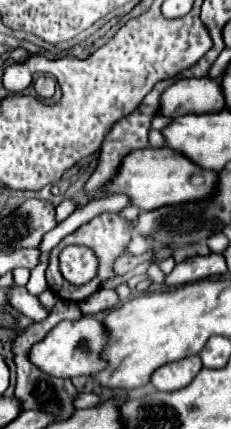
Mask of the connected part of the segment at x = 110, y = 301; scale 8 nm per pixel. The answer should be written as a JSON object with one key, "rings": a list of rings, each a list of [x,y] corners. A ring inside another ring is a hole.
{"rings":[[[98,290],[94,296],[80,302],[80,308],[84,314],[96,314],[108,308],[114,308],[118,304],[118,292],[116,290]]]}

